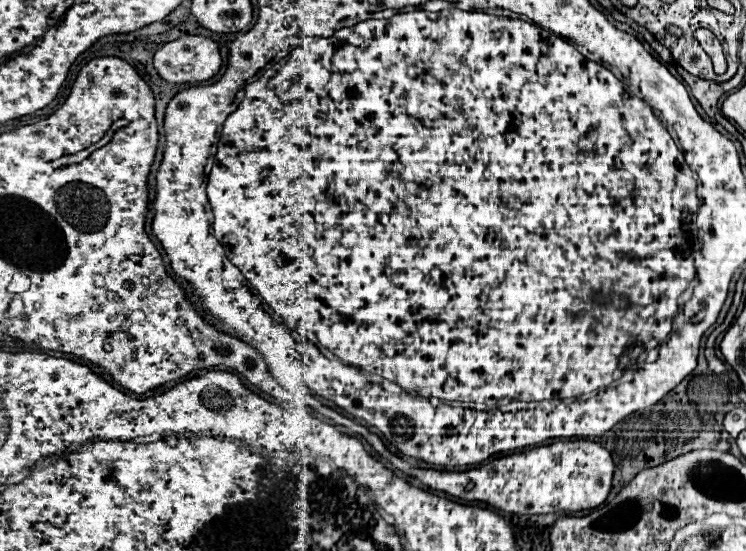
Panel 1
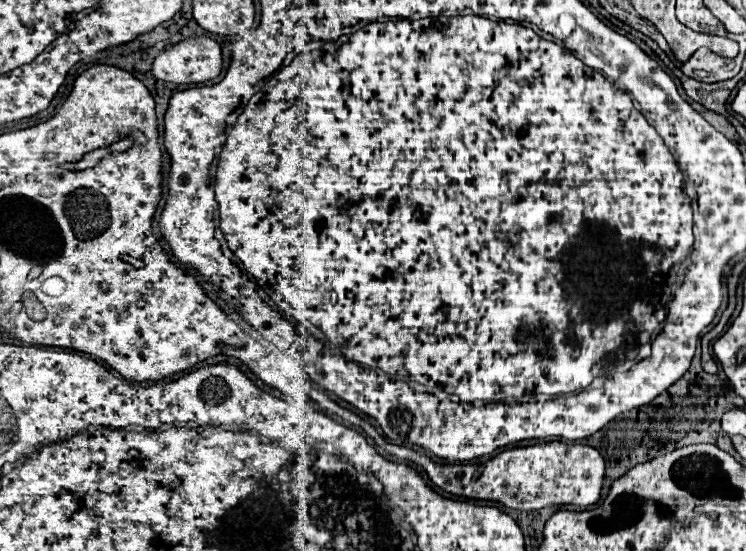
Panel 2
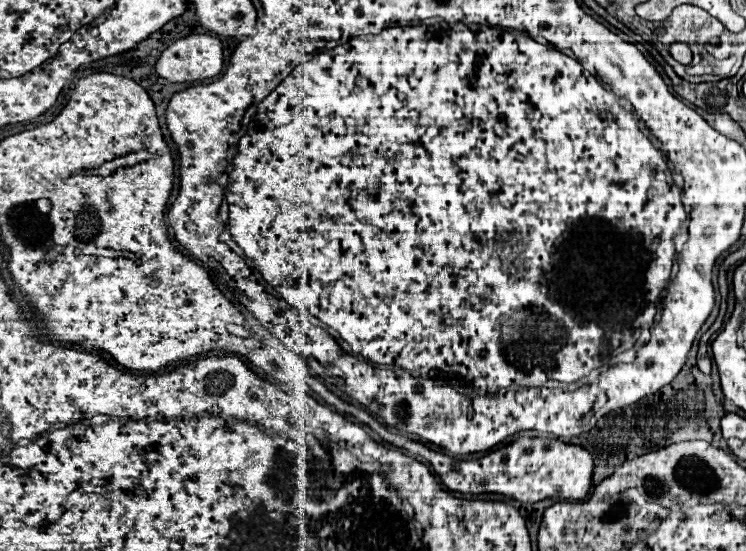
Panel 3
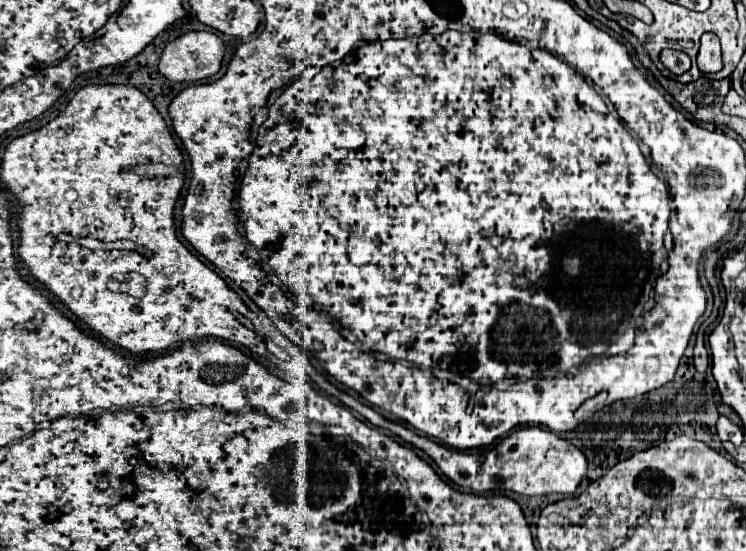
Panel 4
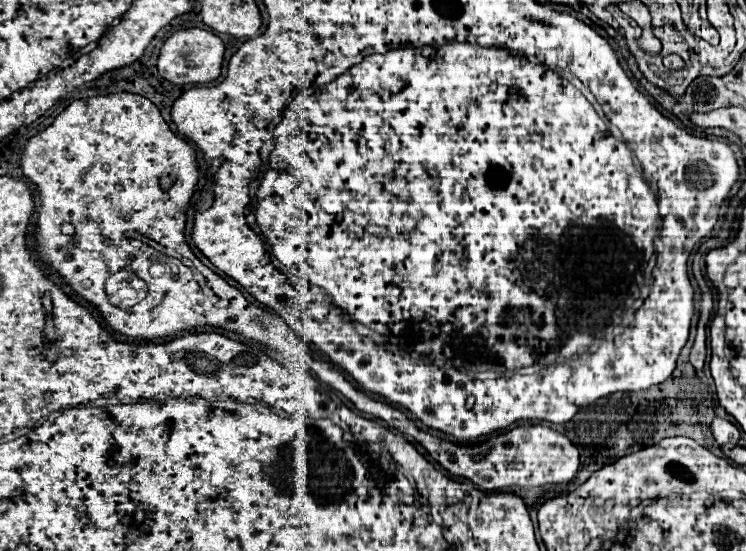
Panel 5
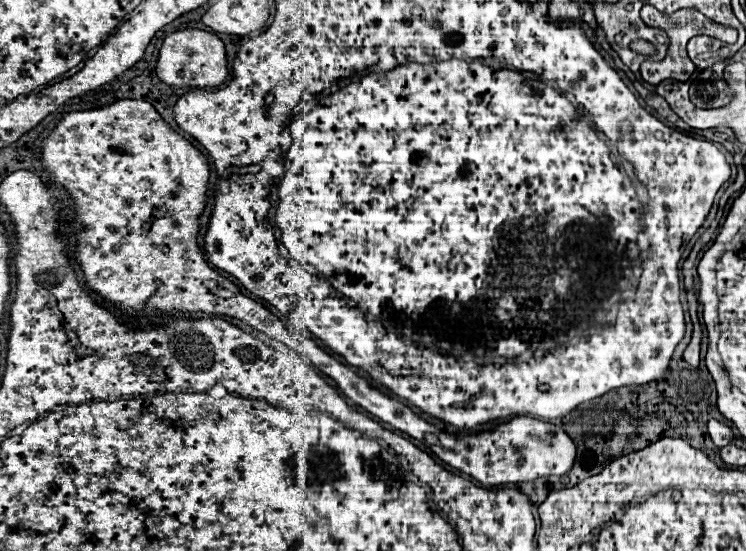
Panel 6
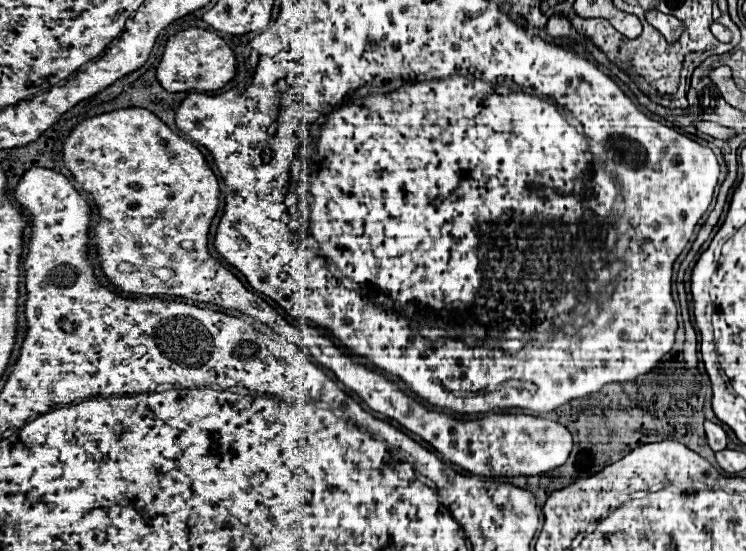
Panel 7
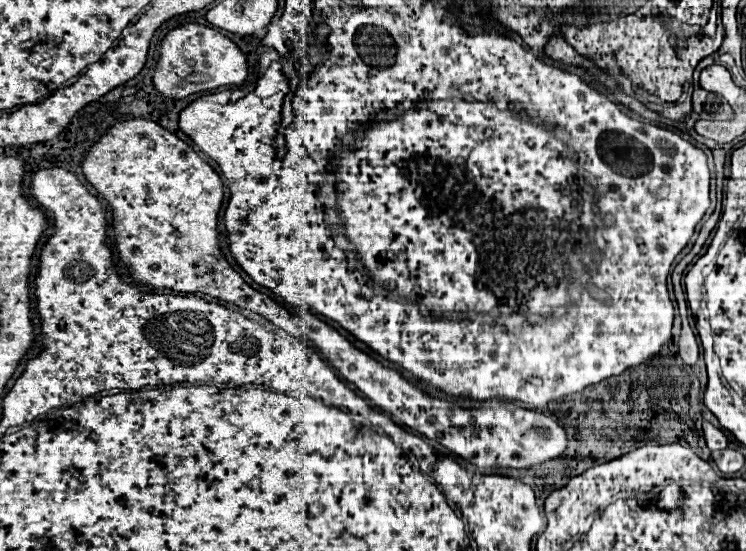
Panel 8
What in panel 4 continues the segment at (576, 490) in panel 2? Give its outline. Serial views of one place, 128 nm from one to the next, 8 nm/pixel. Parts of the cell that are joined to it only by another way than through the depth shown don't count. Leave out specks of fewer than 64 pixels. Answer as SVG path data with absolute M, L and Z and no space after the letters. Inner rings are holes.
M314 368L308 372L308 376L312 378L312 382L316 382L322 390L326 390L328 394L336 396L344 406L354 408L356 412L360 412L366 420L370 420L374 426L386 428L390 432L394 432L396 436L400 436L404 442L414 444L416 448L424 450L434 462L438 462L436 466L442 470L444 476L448 476L454 484L462 486L462 488L470 488L472 492L484 492L484 490L494 490L494 488L502 488L502 490L512 490L524 496L544 496L544 494L574 494L576 488L580 486L582 478L586 476L588 470L588 460L586 456L572 444L568 444L566 440L554 436L552 432L540 430L540 428L524 428L520 432L514 432L512 436L504 438L496 448L488 450L482 456L472 456L472 454L458 454L452 452L436 442L430 442L426 438L416 436L414 432L406 430L400 424L394 424L390 420L386 420L384 416L380 416L378 412L374 412L372 408L356 402L352 396L344 394L342 390L338 390L336 386L332 386L324 376L320 376Z

